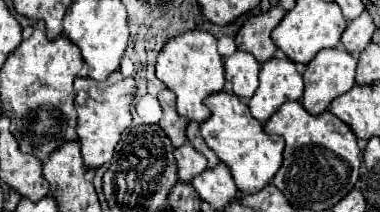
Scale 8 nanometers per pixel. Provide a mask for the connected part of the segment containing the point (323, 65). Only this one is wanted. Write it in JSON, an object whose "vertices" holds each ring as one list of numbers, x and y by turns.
{"vertices":[[320,50,304,70,304,110,318,116,328,110,334,98,348,92,354,86,356,62,356,56,346,50]]}

